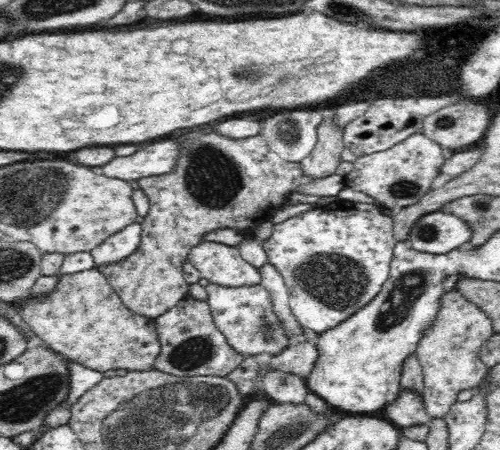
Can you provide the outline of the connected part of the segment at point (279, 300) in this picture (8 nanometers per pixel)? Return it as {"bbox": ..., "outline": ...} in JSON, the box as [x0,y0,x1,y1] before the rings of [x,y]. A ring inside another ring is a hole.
{"bbox":[259,262,302,336],"outline":[[[268,262],[259,268],[260,275],[262,275],[261,286],[268,291],[273,300],[273,309],[283,322],[287,334],[294,336],[294,334],[302,334],[302,325],[297,321],[293,315],[289,303],[289,291],[286,287],[286,282],[280,275],[280,270]]]}

